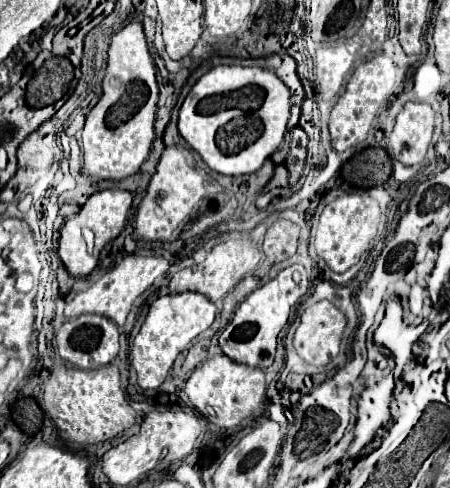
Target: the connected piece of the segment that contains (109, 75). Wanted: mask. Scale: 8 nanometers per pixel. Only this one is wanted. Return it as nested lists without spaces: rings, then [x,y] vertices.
[[[127,24],[111,36],[109,64],[103,78],[103,96],[87,114],[81,144],[83,144],[83,174],[95,180],[123,180],[139,172],[147,160],[157,114],[159,88],[155,80],[155,66],[149,54],[143,26]]]

